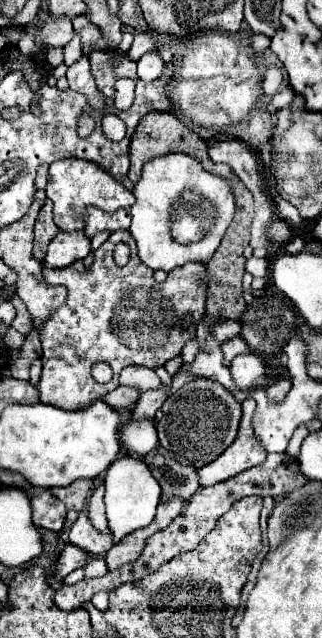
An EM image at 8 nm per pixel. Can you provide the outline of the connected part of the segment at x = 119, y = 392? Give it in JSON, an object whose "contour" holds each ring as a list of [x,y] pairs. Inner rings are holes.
{"contour":[[[118,387],[116,391],[112,391],[112,393],[108,393],[104,397],[104,403],[114,407],[114,409],[122,409],[122,407],[126,407],[126,393],[136,393],[136,389],[132,389],[132,387]]]}

